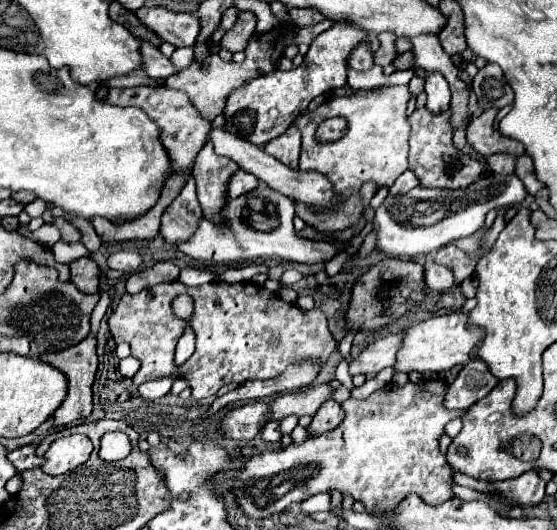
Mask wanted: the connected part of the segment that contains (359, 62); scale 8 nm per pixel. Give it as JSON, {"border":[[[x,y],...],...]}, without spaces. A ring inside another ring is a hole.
{"border":[[[362,41],[362,43],[350,53],[348,65],[350,65],[352,69],[356,69],[356,71],[366,71],[366,69],[370,69],[370,67],[374,65],[372,51],[370,51],[370,47],[368,47],[366,41]]]}

